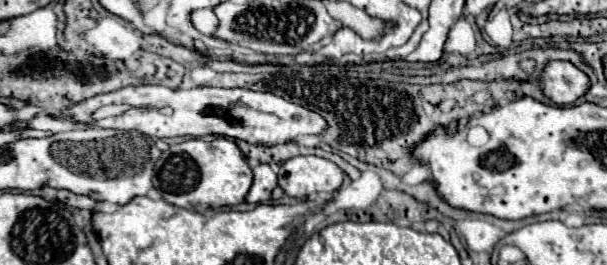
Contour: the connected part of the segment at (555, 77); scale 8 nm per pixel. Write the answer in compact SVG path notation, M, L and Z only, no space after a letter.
M549 62L541 76L547 98L555 104L573 104L589 90L589 76L571 62Z

